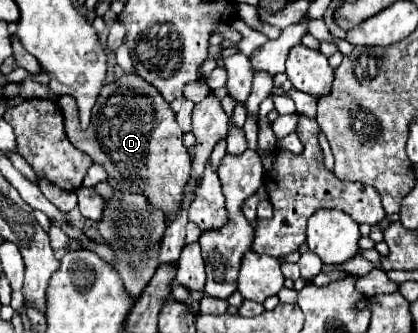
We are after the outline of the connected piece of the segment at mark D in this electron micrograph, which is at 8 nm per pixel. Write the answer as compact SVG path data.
M122 75L120 81L106 83L98 95L92 111L92 121L86 131L78 127L76 103L64 95L58 107L66 121L66 135L70 143L88 153L94 163L102 165L108 177L120 183L120 191L142 191L152 207L164 211L166 221L178 211L182 191L190 175L192 157L182 145L182 131L176 123L174 111L158 93L156 87L146 83L140 75Z

